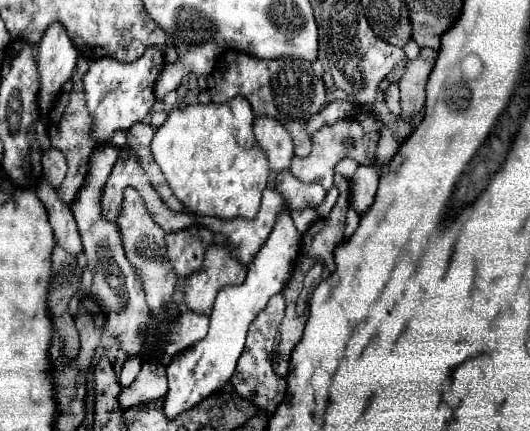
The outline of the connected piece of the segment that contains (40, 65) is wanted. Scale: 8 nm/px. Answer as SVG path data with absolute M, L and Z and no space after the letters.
M53 23L39 43L37 57L37 71L41 77L37 103L41 113L47 113L53 107L55 99L61 93L61 87L73 77L77 59L79 51L71 43L69 35L59 23Z

